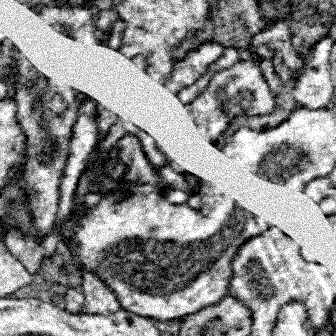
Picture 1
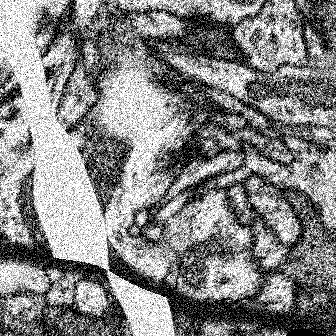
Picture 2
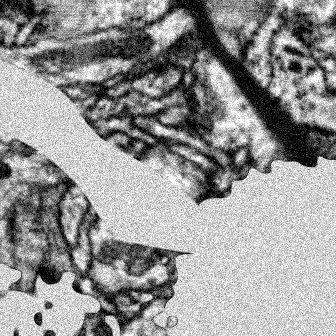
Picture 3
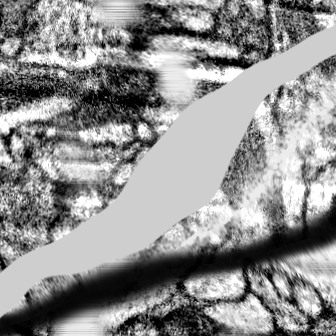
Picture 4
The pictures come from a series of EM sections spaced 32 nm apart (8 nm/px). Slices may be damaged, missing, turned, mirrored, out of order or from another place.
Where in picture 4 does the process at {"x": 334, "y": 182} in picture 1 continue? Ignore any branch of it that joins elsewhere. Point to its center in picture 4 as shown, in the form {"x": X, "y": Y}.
{"x": 256, "y": 319}

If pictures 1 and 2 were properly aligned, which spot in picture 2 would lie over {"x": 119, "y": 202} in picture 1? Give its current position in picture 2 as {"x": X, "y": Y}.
{"x": 169, "y": 150}

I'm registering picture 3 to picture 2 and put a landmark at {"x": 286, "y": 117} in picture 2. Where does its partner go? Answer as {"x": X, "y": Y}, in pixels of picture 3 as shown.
{"x": 100, "y": 77}

